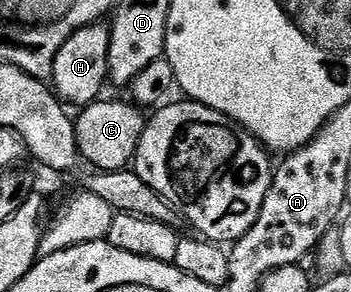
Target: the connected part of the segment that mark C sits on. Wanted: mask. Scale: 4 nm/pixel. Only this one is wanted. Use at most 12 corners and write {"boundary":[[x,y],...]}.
{"boundary":[[128,100],[91,102],[75,115],[80,156],[127,170],[146,114]]}

